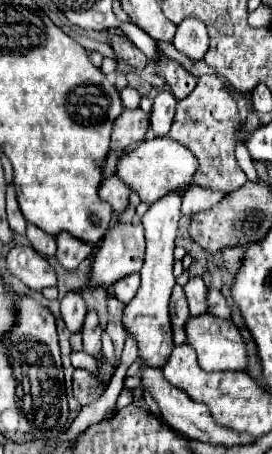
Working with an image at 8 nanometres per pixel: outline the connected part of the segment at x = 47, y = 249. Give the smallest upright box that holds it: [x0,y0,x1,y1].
[27,224,57,256]

